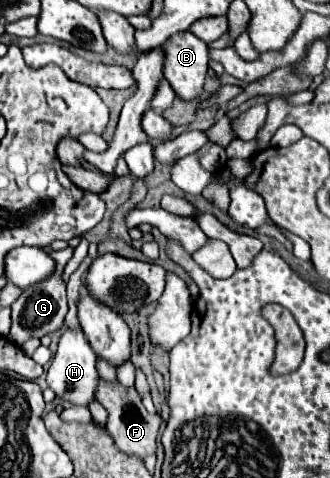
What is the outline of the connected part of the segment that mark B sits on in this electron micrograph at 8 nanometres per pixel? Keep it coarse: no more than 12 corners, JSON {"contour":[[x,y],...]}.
{"contour":[[190,31],[164,43],[164,77],[184,101],[206,83],[208,45]]}

